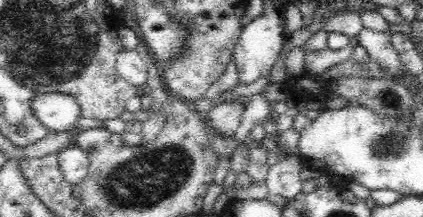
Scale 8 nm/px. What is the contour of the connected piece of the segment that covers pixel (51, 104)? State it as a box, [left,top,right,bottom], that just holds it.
[32,95,80,133]

